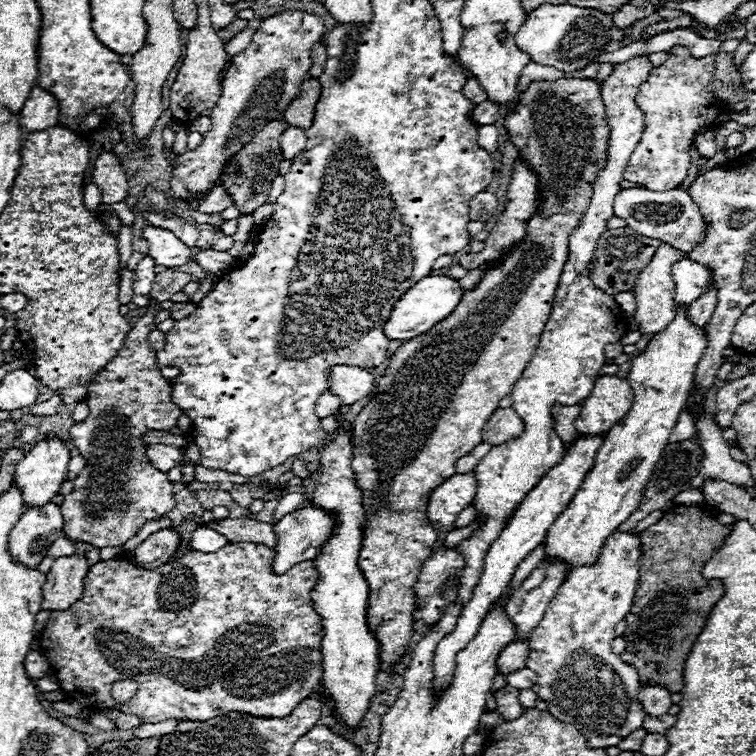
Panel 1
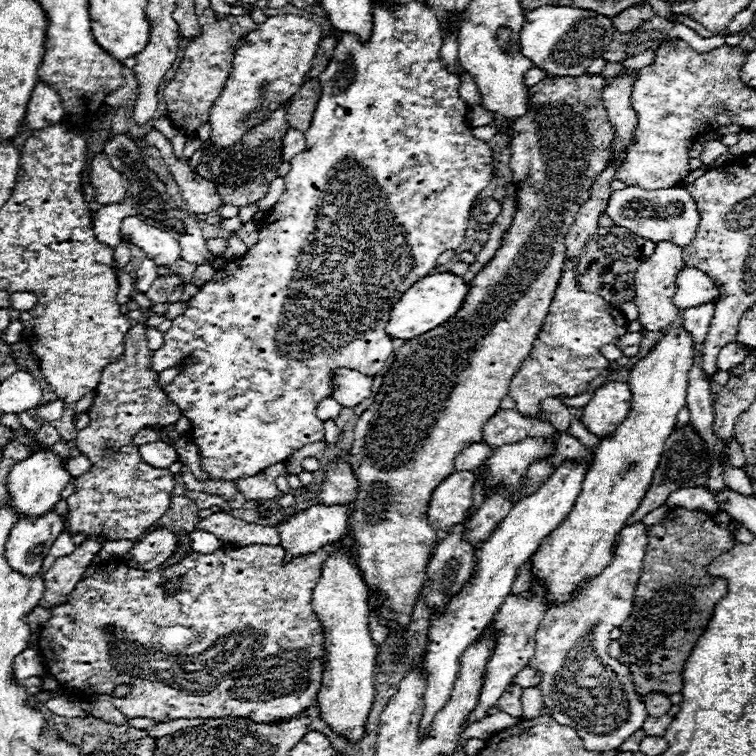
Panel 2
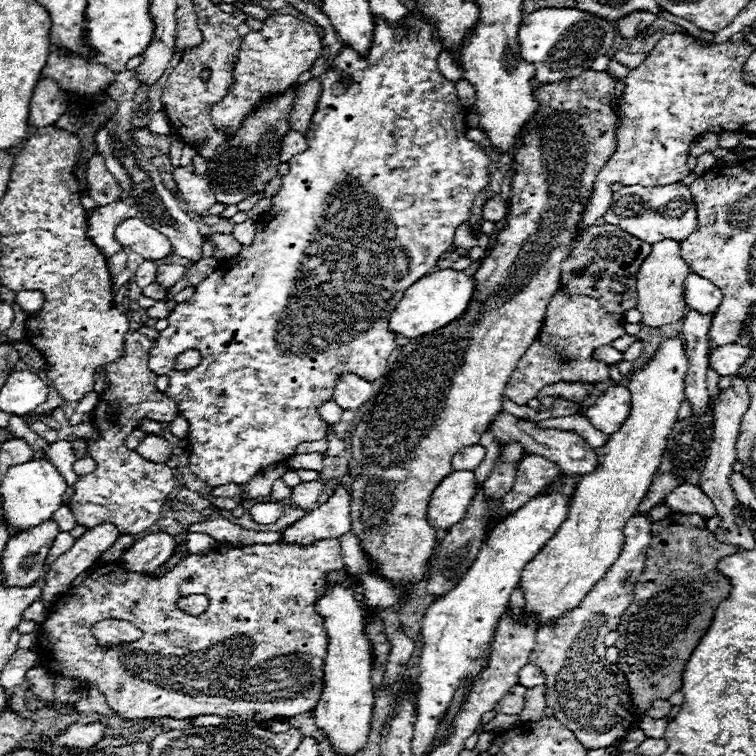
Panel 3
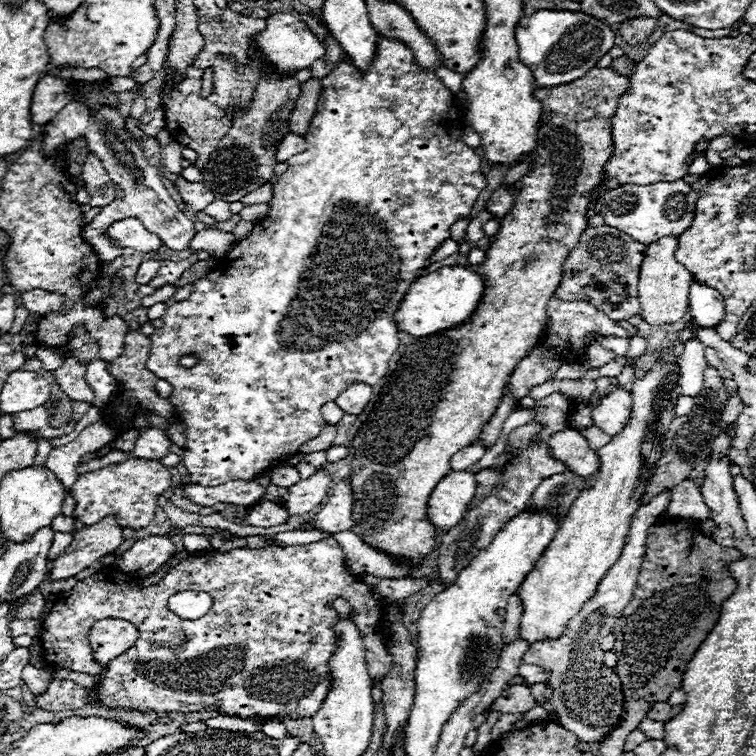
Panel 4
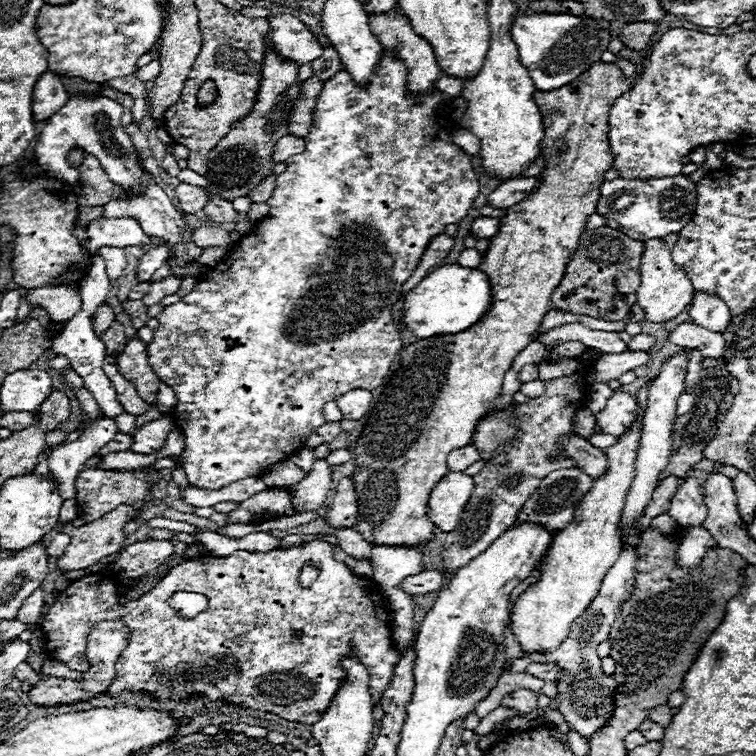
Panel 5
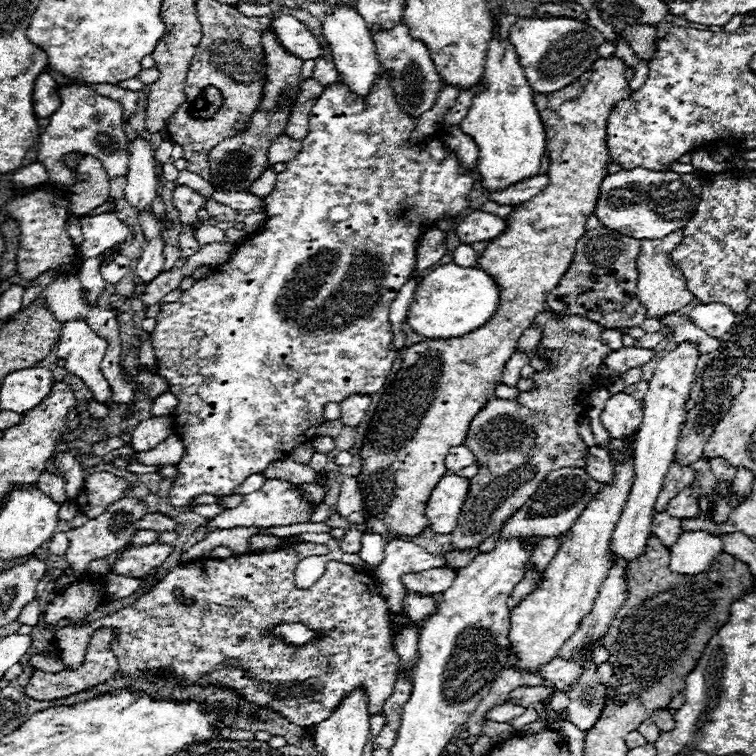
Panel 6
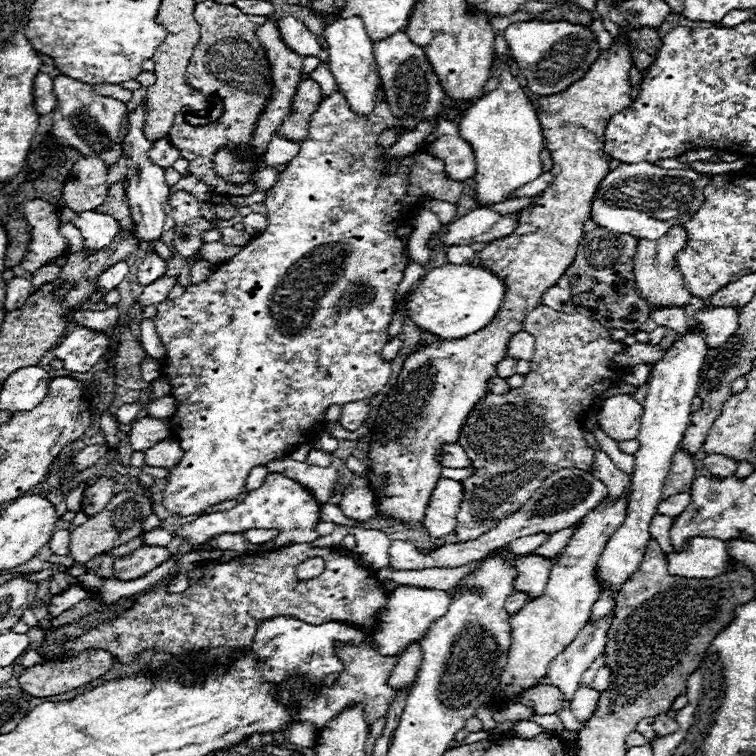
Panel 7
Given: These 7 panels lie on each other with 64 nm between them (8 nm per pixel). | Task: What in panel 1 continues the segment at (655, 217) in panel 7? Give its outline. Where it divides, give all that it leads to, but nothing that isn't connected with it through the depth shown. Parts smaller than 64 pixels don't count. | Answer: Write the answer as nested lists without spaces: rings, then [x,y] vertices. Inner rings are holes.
[[[626,188],[614,200],[614,214],[618,218],[624,218],[634,232],[640,232],[644,236],[652,236],[656,240],[672,244],[674,248],[686,254],[706,238],[708,222],[704,222],[700,208],[694,204],[690,194],[680,188],[666,190],[666,192]]]

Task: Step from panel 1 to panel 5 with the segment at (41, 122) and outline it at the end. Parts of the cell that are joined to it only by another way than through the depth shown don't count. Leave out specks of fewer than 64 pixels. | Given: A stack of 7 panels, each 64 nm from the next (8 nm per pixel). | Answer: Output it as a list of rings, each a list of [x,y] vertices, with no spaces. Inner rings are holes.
[[[44,72],[34,86],[34,96],[32,96],[34,120],[36,122],[48,120],[68,102],[68,98],[70,94],[66,92],[62,80],[52,72]]]

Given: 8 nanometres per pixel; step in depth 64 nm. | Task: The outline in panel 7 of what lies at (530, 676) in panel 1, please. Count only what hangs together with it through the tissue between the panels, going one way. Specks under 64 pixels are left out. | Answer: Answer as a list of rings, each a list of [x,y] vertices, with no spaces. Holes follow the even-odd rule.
[[[608,616],[608,620],[602,620],[594,626],[586,624],[586,628],[582,628],[576,640],[560,656],[556,656],[556,660],[552,660],[552,664],[548,666],[546,678],[550,678],[552,686],[562,690],[564,700],[570,700],[574,696],[580,684],[582,672],[586,672],[588,666],[600,654],[604,654],[610,620],[612,616]]]

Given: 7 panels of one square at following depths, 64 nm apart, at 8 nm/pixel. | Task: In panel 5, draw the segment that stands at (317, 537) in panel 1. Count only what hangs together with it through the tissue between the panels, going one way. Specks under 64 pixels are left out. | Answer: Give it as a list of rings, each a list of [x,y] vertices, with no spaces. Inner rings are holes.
[[[342,478],[322,518],[334,528],[352,528],[358,522],[356,516],[358,516],[358,502],[354,482],[350,478]]]

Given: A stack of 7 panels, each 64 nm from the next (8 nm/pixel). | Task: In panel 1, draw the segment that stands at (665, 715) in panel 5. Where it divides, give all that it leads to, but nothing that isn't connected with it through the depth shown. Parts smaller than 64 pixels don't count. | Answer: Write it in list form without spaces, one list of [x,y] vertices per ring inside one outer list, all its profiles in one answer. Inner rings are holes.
[[[642,684],[638,688],[638,702],[642,704],[644,712],[650,716],[666,714],[672,706],[670,696],[672,696],[672,692],[658,684]]]

